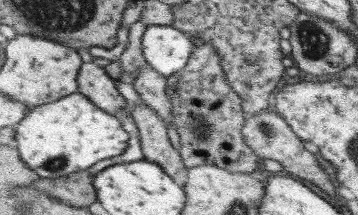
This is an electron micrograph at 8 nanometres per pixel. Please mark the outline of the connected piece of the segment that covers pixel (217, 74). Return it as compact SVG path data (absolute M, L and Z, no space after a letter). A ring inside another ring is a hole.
M206 42L198 43L191 55L187 66L179 72L176 72L168 81L169 87L167 94L171 100L175 118L175 129L180 137L180 153L185 162L187 170L203 167L205 165L223 168L234 174L249 174L255 172L259 168L259 155L245 142L243 136L243 127L247 121L247 112L244 110L243 100L230 86L228 76L221 64L221 56L213 44ZM185 82L199 82L201 86L197 88L189 88L183 86Z

